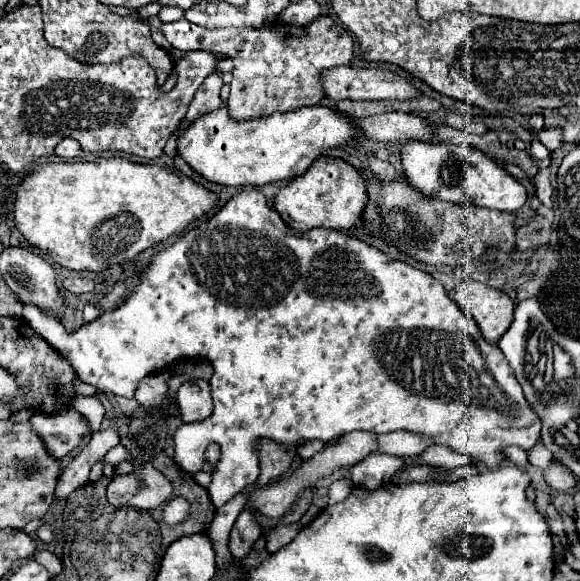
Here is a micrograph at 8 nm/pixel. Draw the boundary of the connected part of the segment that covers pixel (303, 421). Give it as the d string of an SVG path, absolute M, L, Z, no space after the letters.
M242 191L234 195L216 215L212 215L202 225L190 229L182 239L178 239L174 245L166 247L164 251L156 253L148 267L140 273L138 285L132 289L124 305L118 305L112 311L102 313L98 319L84 323L78 331L66 331L56 317L48 317L46 313L40 313L40 309L34 309L32 305L24 305L22 313L24 323L34 329L60 357L64 357L80 381L90 383L98 387L100 393L114 393L120 397L134 397L136 385L142 377L154 371L162 371L168 365L176 363L178 359L190 359L190 357L206 357L212 367L212 399L214 399L214 413L200 421L200 423L184 423L174 433L174 461L190 475L202 471L202 465L206 463L206 447L210 443L220 445L220 461L216 465L216 471L212 473L212 483L208 487L208 495L212 499L212 505L218 509L224 503L228 503L236 493L248 491L250 485L256 483L260 475L260 463L258 463L258 443L260 439L272 439L282 445L296 447L300 441L306 439L320 439L326 443L336 441L338 437L350 433L350 431L370 431L370 433L390 433L396 429L412 429L416 433L424 433L434 439L434 443L442 443L452 447L454 451L468 453L476 459L480 467L494 469L504 461L502 449L508 445L518 445L522 449L530 449L540 441L540 421L536 421L536 413L532 413L520 383L516 381L506 357L498 349L498 345L488 343L478 325L446 295L444 287L428 273L410 267L408 263L396 261L382 253L380 249L368 245L362 239L348 237L342 231L332 229L312 229L312 231L296 231L288 227L280 215L266 205L266 199L260 191Z

